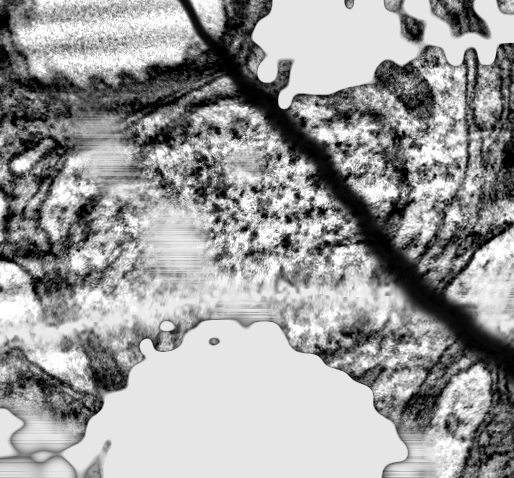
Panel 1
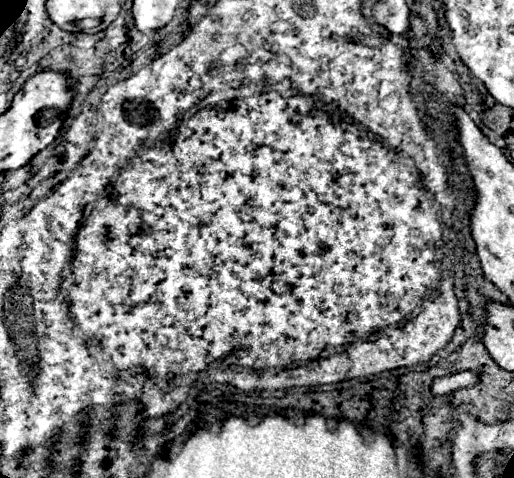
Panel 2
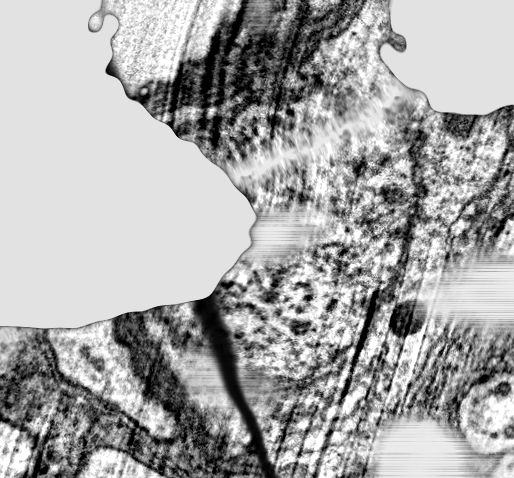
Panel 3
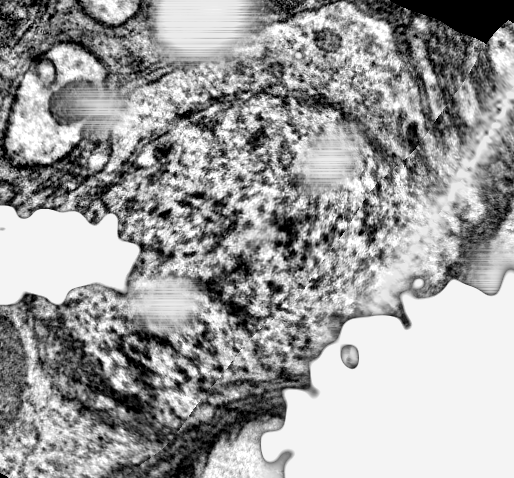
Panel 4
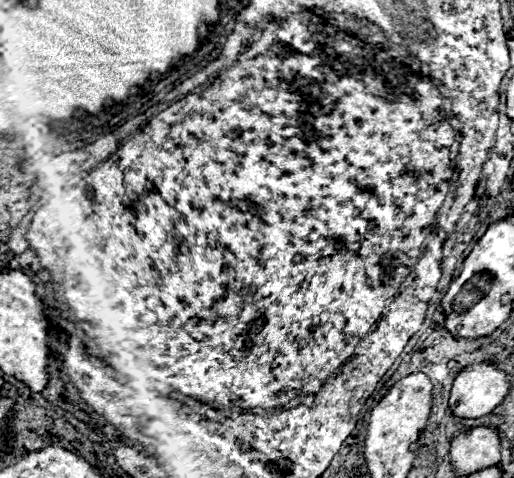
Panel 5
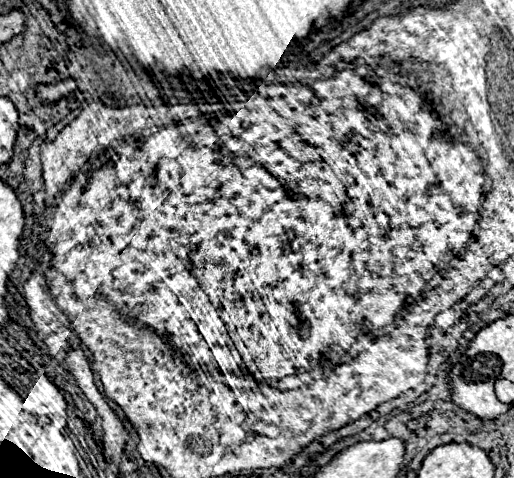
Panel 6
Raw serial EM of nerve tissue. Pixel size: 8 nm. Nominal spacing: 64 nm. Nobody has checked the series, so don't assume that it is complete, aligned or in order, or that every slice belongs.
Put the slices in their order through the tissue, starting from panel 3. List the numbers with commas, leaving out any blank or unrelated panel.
3, 2, 1, 6, 4, 5

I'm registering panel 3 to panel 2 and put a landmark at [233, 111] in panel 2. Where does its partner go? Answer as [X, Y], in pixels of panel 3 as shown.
[328, 357]

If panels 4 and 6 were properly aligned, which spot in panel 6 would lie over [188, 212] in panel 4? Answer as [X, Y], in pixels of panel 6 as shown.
[324, 260]

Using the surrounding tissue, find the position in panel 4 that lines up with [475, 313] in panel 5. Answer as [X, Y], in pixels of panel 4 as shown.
[82, 69]

